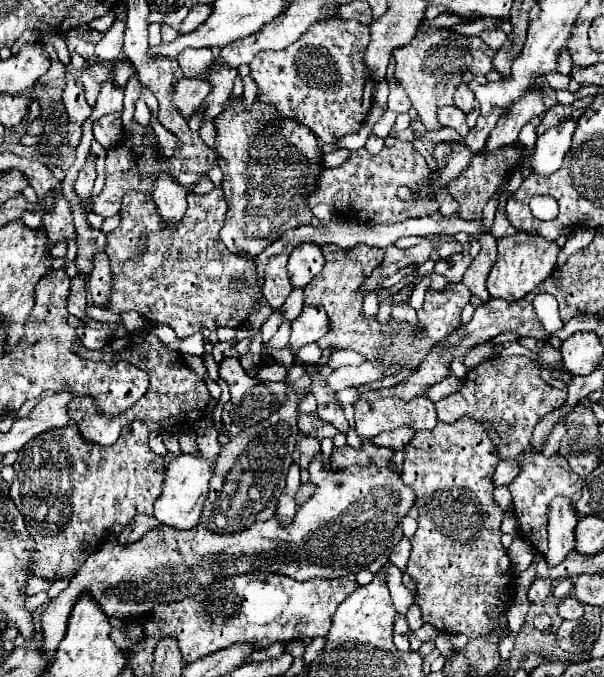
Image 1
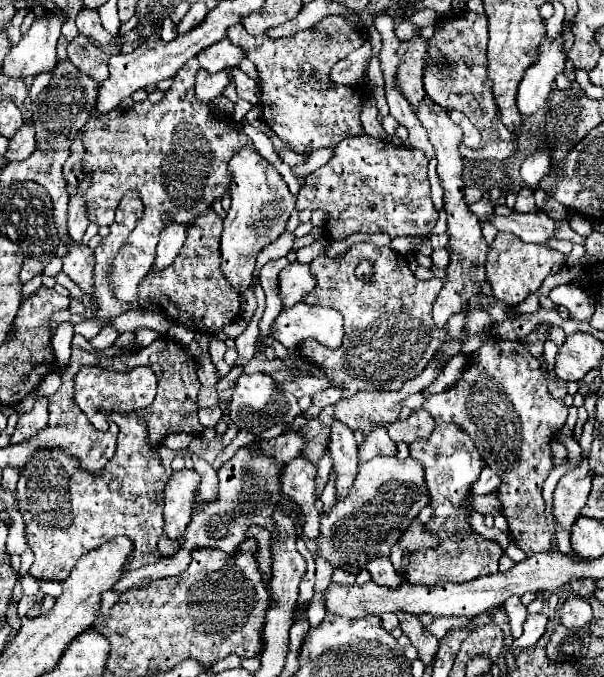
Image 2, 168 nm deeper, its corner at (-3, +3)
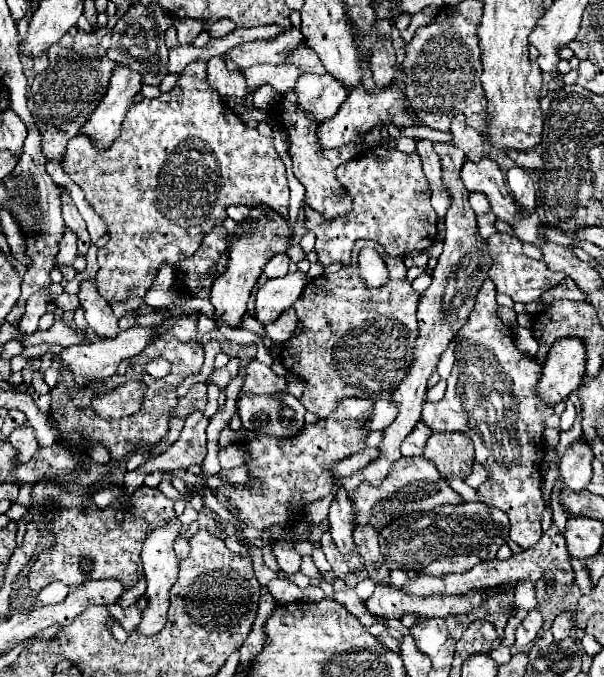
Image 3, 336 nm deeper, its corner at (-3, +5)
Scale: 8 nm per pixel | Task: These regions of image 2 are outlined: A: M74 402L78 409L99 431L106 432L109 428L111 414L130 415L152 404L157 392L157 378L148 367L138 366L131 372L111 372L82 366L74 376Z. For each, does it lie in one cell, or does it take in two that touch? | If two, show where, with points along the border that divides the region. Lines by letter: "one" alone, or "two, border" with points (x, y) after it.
A: one

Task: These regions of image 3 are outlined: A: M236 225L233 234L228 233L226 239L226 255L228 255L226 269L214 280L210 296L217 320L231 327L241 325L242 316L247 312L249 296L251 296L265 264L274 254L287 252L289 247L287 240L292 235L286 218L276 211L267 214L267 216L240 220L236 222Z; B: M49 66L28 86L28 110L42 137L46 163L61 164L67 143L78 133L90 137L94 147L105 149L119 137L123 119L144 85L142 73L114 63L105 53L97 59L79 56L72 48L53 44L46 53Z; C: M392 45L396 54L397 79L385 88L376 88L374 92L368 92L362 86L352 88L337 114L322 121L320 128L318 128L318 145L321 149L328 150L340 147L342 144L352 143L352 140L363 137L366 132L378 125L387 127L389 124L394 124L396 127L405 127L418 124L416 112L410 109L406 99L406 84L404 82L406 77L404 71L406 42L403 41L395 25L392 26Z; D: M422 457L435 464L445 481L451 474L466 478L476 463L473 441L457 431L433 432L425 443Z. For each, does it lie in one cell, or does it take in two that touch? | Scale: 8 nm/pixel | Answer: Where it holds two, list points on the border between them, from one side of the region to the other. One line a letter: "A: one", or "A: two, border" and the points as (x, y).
A: one
B: two, border (115, 64), (112, 67), (104, 94), (96, 108), (80, 128), (80, 132)
C: one
D: one

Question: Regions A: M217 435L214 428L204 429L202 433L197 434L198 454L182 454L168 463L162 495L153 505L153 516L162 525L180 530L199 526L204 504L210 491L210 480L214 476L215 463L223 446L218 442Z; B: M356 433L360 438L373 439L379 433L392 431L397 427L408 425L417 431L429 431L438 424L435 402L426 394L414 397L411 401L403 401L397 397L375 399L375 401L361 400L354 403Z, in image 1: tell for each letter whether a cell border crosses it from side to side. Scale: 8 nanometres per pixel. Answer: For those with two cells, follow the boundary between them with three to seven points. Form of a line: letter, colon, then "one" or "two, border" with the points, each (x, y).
A: one
B: one

